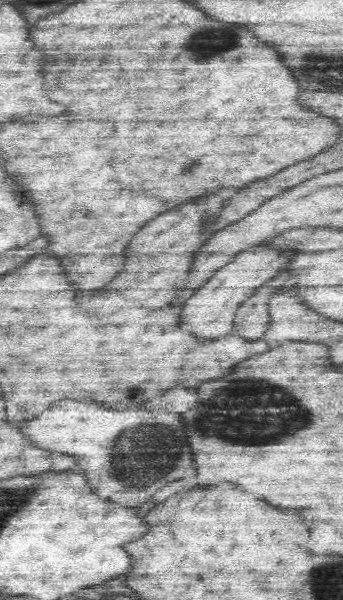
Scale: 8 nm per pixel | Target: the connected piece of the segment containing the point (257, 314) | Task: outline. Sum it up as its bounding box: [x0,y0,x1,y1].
[234,276,286,338]

